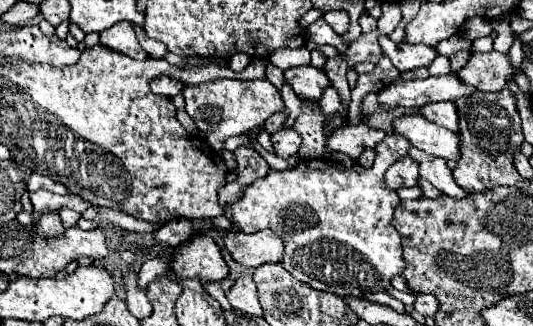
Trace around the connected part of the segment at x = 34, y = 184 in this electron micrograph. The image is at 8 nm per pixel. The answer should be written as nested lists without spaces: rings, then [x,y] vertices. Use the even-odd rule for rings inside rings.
[[[31,174],[29,182],[27,182],[27,190],[29,190],[29,192],[35,192],[35,190],[39,190],[39,188],[45,188],[45,190],[49,190],[49,192],[53,192],[53,194],[67,194],[67,192],[69,192],[63,184],[51,180],[51,178],[47,178],[47,176]]]

